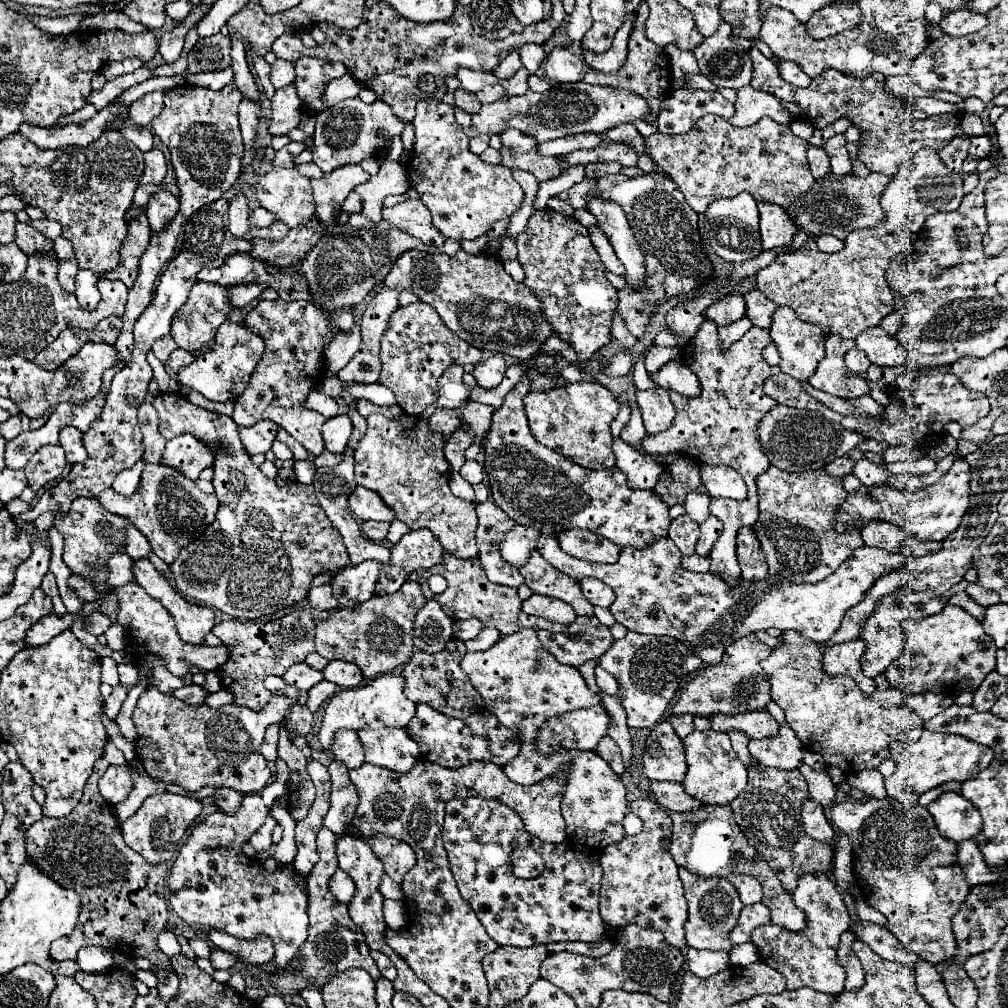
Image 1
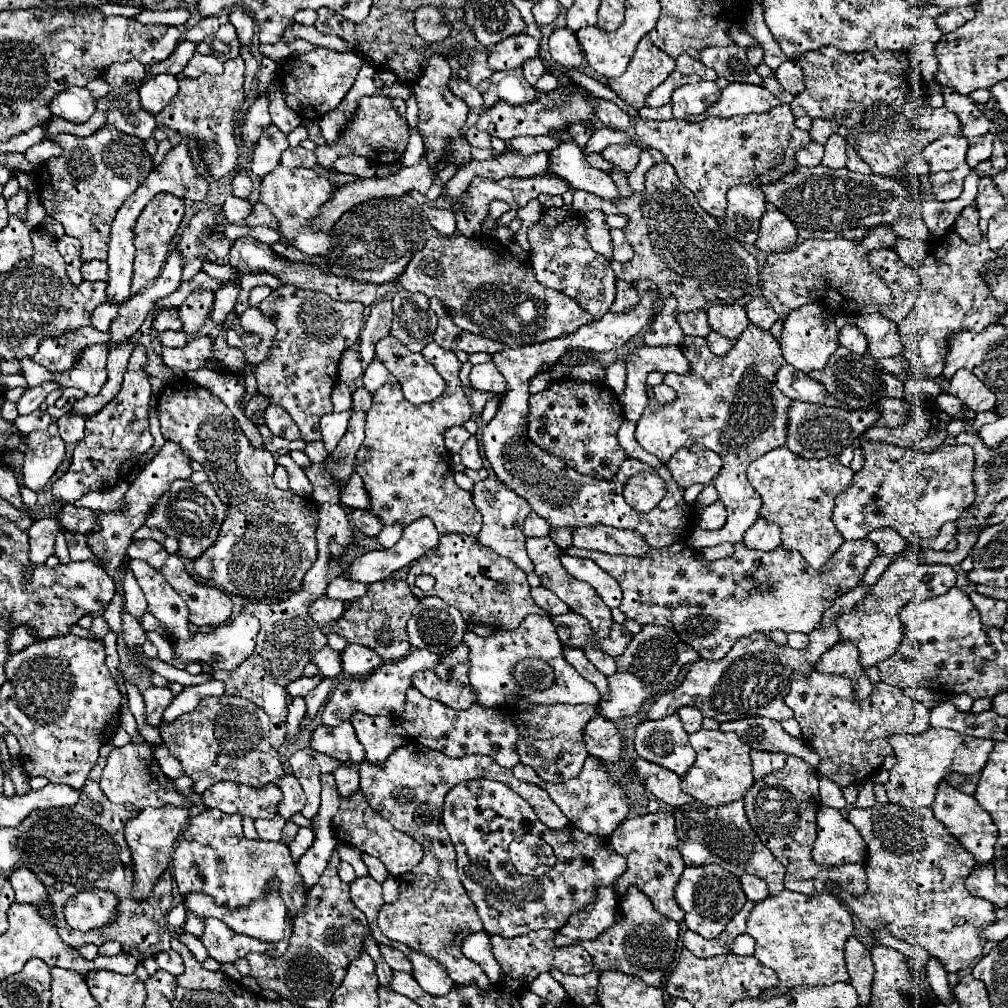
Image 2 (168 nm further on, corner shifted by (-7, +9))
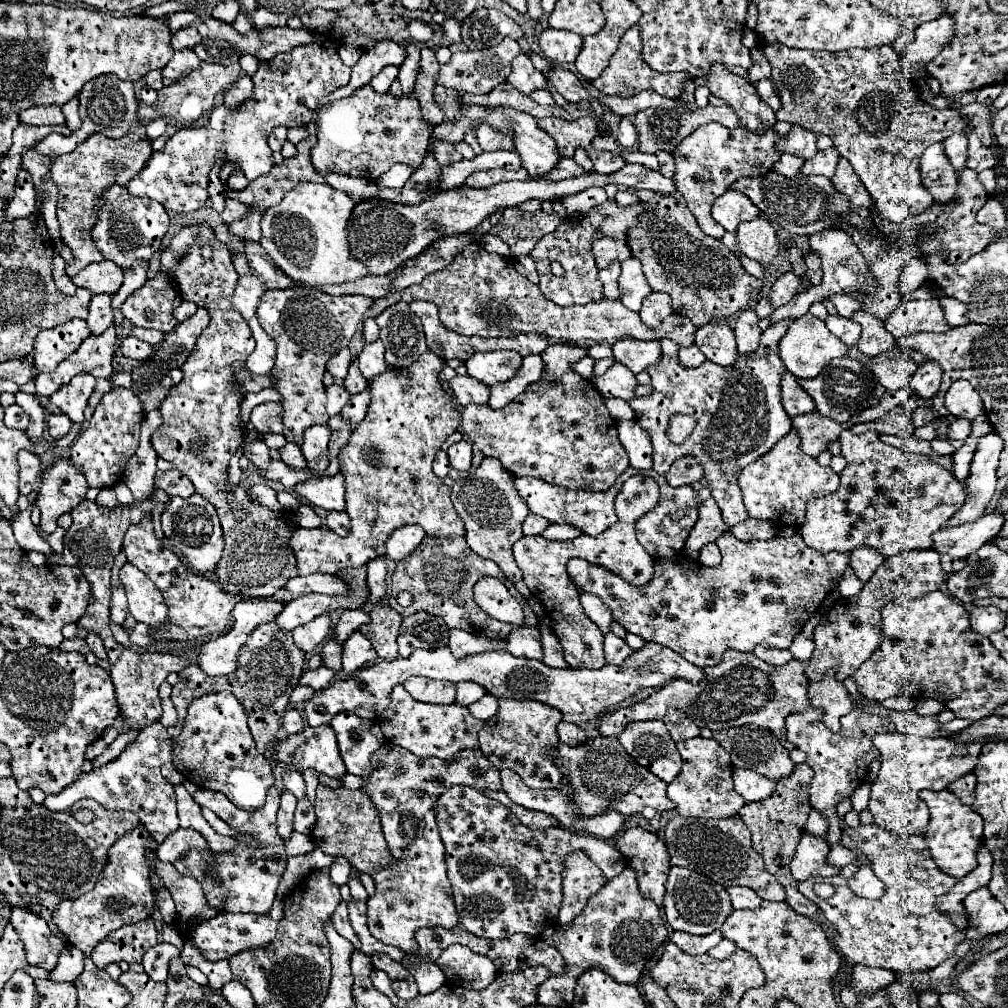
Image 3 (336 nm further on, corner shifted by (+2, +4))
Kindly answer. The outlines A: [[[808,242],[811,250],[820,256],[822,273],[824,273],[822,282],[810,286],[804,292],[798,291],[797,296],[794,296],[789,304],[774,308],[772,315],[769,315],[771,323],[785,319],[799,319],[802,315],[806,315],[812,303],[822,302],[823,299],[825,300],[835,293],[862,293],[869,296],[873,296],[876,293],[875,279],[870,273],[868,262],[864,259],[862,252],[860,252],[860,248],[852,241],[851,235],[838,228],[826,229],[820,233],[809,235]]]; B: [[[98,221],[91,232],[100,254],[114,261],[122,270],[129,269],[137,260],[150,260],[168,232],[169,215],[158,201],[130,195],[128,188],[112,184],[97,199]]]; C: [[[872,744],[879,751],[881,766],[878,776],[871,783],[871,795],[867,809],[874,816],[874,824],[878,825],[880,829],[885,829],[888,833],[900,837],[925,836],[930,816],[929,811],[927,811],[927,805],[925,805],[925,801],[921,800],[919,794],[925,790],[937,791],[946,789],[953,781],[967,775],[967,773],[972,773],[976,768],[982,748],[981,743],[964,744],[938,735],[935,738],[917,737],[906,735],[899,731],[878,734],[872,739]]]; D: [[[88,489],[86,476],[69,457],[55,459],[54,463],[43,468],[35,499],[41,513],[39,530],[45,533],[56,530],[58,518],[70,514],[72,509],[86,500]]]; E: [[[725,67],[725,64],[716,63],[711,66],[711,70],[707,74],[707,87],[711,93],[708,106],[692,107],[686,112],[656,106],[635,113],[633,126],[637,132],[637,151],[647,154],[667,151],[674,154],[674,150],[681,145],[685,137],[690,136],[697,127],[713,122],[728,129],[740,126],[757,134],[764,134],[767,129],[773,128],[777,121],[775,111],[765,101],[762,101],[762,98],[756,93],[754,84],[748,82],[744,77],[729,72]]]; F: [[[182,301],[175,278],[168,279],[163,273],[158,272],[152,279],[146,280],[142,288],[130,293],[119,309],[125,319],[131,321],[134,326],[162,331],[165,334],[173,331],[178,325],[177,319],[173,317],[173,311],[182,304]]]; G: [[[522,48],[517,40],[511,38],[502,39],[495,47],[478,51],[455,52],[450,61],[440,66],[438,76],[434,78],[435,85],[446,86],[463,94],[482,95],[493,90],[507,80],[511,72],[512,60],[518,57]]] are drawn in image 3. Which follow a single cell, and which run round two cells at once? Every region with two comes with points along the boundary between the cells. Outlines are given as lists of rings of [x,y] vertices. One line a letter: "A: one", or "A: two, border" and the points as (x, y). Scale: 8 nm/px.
A: one
B: one
C: one
D: one
E: two, border (711, 96), (721, 98), (730, 107), (737, 116), (739, 125)
F: one
G: one

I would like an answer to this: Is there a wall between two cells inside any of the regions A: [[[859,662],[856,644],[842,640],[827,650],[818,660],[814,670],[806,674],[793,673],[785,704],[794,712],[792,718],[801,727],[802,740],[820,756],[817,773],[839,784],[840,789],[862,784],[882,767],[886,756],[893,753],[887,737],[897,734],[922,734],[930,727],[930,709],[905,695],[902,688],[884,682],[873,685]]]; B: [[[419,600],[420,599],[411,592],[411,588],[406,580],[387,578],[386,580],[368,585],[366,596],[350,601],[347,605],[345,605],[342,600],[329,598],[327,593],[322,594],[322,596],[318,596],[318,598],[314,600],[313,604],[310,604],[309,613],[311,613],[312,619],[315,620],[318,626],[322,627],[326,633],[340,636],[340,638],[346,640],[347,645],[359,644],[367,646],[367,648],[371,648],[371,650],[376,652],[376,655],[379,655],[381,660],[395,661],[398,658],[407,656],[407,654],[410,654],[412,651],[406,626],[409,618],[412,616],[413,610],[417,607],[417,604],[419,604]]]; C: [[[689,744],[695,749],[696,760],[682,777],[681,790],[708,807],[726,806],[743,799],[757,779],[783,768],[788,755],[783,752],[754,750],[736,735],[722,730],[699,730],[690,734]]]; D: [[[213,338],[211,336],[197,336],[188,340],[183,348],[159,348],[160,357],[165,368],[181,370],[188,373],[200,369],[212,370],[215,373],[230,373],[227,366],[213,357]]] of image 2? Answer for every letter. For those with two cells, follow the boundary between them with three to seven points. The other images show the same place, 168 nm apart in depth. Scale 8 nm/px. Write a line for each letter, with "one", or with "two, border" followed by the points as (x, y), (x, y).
A: two, border (815, 669), (845, 675), (854, 684), (855, 696), (858, 699), (867, 697), (874, 685)
B: two, border (346, 605), (342, 613), (323, 628)
C: two, border (752, 749), (749, 754), (751, 774), (754, 780)
D: one

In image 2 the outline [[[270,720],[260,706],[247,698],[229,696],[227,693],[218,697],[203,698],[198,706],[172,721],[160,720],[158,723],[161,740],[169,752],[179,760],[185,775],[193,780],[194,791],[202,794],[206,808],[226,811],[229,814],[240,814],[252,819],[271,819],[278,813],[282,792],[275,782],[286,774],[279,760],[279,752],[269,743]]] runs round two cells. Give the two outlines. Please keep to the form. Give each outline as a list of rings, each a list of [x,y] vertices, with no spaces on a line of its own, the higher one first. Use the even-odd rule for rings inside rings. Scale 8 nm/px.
[[[229,696],[203,698],[198,706],[172,721],[158,723],[161,740],[179,760],[185,775],[193,780],[194,791],[202,794],[213,784],[236,782],[260,788],[286,774],[279,752],[269,743],[270,720],[260,706],[247,698]]]
[[[222,781],[213,784],[202,795],[206,808],[240,814],[252,819],[271,819],[278,813],[282,792],[276,783],[255,788],[236,782]]]

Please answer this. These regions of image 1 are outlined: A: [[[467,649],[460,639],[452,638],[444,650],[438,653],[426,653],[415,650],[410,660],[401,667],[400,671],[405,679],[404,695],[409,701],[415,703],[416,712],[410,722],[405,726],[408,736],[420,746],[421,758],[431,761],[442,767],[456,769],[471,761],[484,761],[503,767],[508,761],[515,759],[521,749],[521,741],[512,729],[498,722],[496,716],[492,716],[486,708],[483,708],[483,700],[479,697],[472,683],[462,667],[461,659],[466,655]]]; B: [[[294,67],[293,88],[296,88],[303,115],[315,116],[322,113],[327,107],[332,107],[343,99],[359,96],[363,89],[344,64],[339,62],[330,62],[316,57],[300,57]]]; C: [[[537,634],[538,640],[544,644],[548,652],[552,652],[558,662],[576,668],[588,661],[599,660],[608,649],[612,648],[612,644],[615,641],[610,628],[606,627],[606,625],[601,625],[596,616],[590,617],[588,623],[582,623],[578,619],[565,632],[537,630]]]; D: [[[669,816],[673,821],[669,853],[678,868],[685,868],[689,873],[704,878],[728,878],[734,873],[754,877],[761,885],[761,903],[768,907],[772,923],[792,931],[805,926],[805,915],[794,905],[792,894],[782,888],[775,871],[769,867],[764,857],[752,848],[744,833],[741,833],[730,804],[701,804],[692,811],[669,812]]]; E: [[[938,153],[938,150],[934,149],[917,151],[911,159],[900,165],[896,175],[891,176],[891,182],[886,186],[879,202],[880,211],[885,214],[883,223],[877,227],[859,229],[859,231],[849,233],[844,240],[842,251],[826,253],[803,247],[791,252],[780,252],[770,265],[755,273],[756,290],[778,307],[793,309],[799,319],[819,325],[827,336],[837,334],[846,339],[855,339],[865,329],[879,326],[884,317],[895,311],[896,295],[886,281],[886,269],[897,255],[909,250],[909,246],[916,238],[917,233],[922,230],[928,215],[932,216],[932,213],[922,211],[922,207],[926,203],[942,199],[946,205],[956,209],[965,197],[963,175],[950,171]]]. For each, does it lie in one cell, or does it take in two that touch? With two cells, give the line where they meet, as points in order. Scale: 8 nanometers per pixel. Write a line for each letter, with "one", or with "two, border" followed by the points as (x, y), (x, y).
A: two, border (415, 704), (423, 702), (455, 718), (463, 718), (483, 708)
B: two, border (348, 72), (334, 78), (325, 87), (322, 99), (327, 106)
C: one
D: one
E: one

